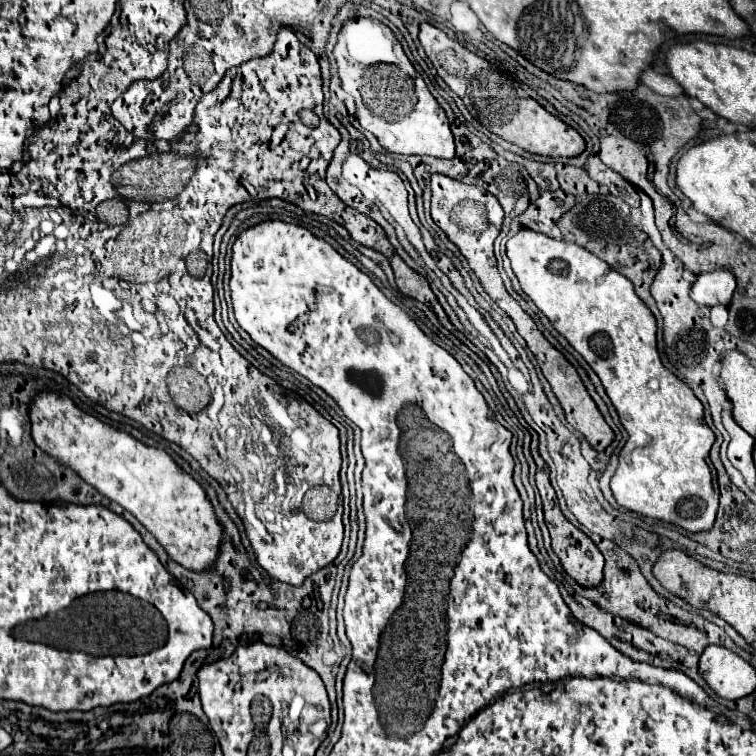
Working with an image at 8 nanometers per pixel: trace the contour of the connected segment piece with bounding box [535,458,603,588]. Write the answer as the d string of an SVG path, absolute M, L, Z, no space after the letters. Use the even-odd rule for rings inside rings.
M535 458L537 462L537 476L535 476L535 482L537 482L537 488L539 488L539 494L543 498L543 510L545 510L545 524L549 528L549 534L551 534L551 546L553 546L553 552L557 554L557 558L561 560L565 572L577 580L577 584L581 586L597 586L601 580L603 580L603 556L601 552L597 550L597 546L593 544L593 540L583 534L577 526L573 526L559 510L557 506L557 496L549 484L549 470L547 466L541 462L541 458Z

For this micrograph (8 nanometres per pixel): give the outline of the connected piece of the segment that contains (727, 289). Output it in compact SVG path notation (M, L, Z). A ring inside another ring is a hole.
M715 270L697 276L691 286L691 298L701 306L729 306L735 290L735 276L729 270Z

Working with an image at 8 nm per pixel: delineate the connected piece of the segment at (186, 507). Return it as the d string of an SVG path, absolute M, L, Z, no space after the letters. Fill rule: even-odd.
M55 392L37 394L33 404L29 406L29 414L31 414L31 424L33 424L33 430L31 430L33 442L41 450L45 450L45 454L49 454L51 458L57 458L61 466L73 468L73 472L77 472L97 492L117 502L125 510L129 510L157 538L157 542L167 550L167 554L177 564L191 568L195 572L201 572L203 568L209 568L209 564L215 562L223 528L219 520L215 518L213 506L207 500L203 488L189 474L179 470L167 452L145 446L133 436L129 436L127 432L121 432L121 430L115 430L103 424L95 416L79 410L67 396L59 396Z

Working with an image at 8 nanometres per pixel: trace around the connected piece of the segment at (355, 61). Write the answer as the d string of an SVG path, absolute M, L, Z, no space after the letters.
M371 18L347 20L333 50L341 86L355 98L357 120L387 152L453 158L453 132L445 110L427 90L425 80L405 56L399 40L383 22Z

